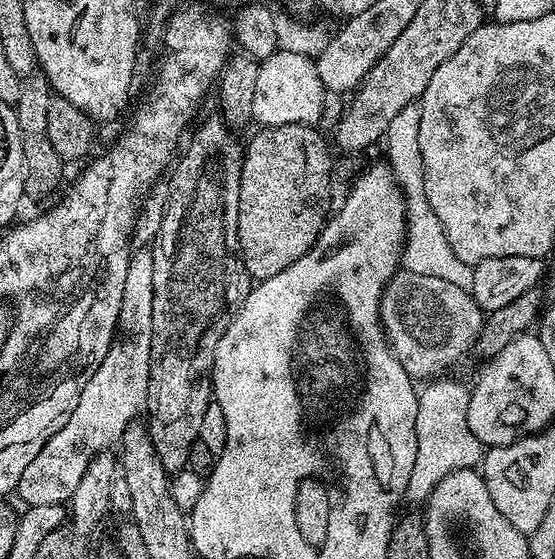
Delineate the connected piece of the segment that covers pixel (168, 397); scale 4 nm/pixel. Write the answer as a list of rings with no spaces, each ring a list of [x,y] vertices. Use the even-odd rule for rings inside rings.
[[[222,119],[207,120],[195,132],[191,145],[183,157],[178,157],[174,165],[175,173],[171,176],[171,193],[167,196],[167,209],[163,212],[163,221],[159,224],[159,233],[155,236],[155,244],[150,245],[153,254],[153,330],[151,331],[151,369],[149,370],[149,390],[145,405],[146,415],[151,415],[145,420],[146,427],[153,446],[157,450],[157,458],[161,458],[161,466],[168,474],[176,474],[187,468],[187,459],[192,444],[196,443],[201,430],[201,418],[205,415],[205,406],[213,402],[213,389],[211,387],[211,371],[213,370],[213,354],[217,342],[221,342],[221,334],[233,322],[233,318],[239,313],[239,308],[245,302],[245,298],[251,293],[253,281],[251,275],[245,270],[243,259],[239,256],[239,239],[237,238],[237,214],[239,213],[239,183],[241,182],[241,166],[245,151],[242,143],[231,137],[232,129]]]

